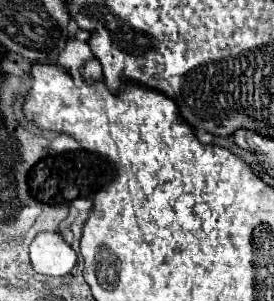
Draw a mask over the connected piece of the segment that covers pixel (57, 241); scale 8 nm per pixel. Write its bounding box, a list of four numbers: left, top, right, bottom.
[31,233,77,277]

